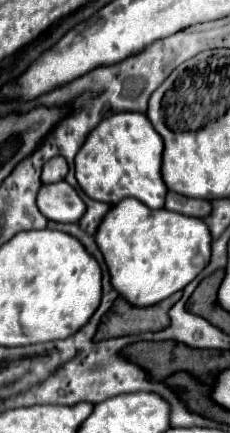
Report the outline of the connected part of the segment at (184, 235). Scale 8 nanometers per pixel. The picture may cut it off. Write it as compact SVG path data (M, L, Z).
M127 198L109 210L95 240L111 272L113 288L133 306L153 306L183 290L211 260L211 232L201 218L171 210L151 210Z

